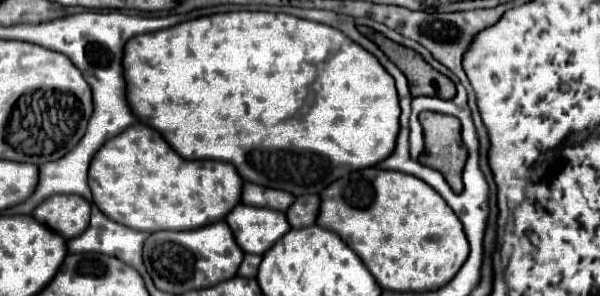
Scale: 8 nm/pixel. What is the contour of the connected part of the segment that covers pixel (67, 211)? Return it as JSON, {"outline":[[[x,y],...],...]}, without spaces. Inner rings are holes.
{"outline":[[[53,195],[33,215],[65,239],[79,237],[91,221],[91,203],[81,195]]]}

